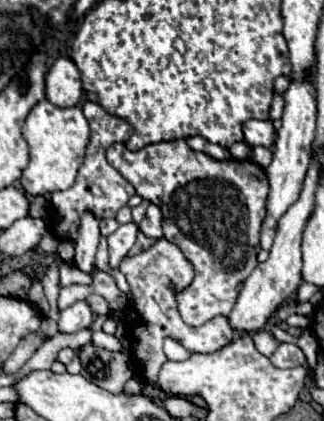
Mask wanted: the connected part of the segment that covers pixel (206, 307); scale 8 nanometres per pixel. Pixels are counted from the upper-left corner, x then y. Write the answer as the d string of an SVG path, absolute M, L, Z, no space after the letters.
M185 140L151 144L137 152L127 150L125 144L113 144L107 150L107 160L123 178L133 184L141 198L161 208L165 238L169 242L175 242L175 246L183 250L185 258L195 268L195 278L191 286L187 286L187 290L183 292L175 292L177 308L183 322L187 322L189 326L201 326L215 316L229 316L243 288L243 282L257 266L257 252L261 250L259 232L263 218L267 216L269 194L265 170L253 160L215 160L203 152L191 150Z

